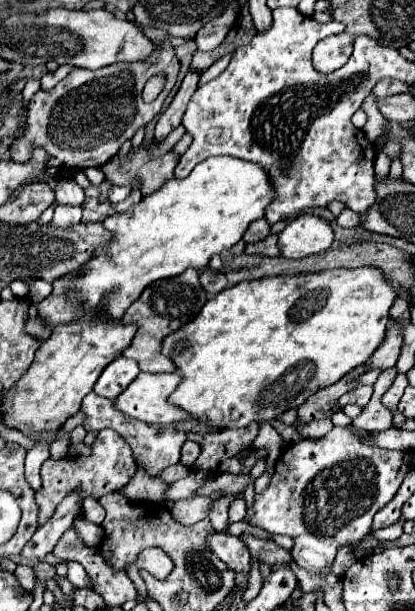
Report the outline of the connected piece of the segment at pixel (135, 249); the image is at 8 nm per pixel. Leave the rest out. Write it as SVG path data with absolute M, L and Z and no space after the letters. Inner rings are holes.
M209 157L199 163L185 179L169 179L159 191L141 199L139 205L129 213L115 213L103 221L103 225L115 235L109 247L101 247L95 257L83 265L83 275L75 281L71 299L83 301L85 315L91 315L101 297L109 293L105 303L105 313L111 319L121 319L127 307L143 293L147 285L159 279L175 277L185 269L203 269L215 253L229 251L237 241L241 241L247 227L253 219L263 219L263 211L275 199L275 187L271 187L271 177L251 161L235 159L235 157Z

